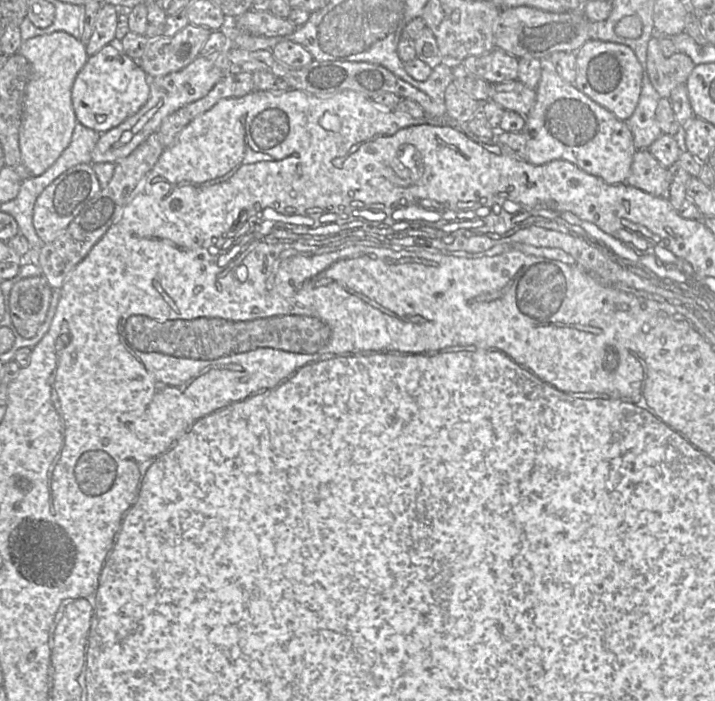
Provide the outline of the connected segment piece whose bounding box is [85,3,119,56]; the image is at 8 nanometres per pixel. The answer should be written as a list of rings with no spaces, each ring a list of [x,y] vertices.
[[[104,3],[96,18],[93,33],[85,45],[89,56],[98,53],[115,39],[118,22],[116,6]]]

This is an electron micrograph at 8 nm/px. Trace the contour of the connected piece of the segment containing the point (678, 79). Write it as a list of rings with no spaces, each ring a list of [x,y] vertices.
[[[655,34],[648,42],[646,70],[658,94],[669,99],[677,86],[686,83],[696,64],[680,52],[666,57],[659,46],[659,39],[660,35]]]

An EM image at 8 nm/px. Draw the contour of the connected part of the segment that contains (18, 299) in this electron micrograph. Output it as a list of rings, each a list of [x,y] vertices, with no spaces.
[[[43,276],[21,278],[10,293],[10,316],[24,338],[36,335],[50,307],[53,291]]]

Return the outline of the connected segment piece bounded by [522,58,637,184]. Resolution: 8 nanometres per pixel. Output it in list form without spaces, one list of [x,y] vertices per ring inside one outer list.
[[[548,58],[540,62],[541,78],[535,103],[525,116],[522,130],[526,138],[526,161],[533,165],[568,162],[607,184],[626,183],[637,151],[626,122],[565,81]]]

